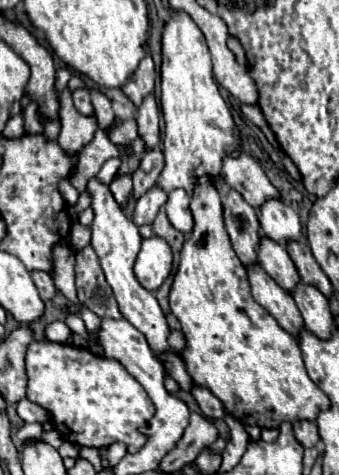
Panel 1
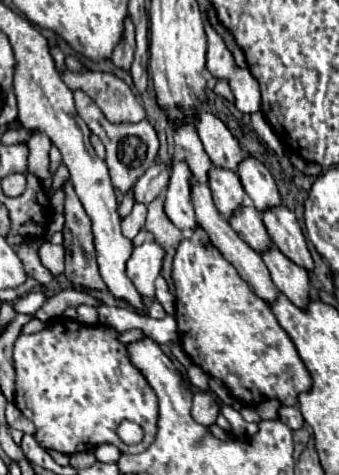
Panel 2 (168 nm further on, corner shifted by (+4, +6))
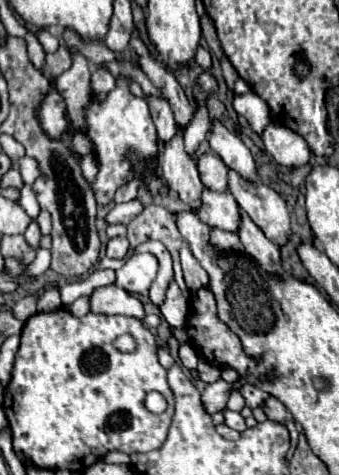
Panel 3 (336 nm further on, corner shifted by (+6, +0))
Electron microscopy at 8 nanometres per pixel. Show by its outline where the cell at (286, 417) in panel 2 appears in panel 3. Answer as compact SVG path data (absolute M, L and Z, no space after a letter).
M270 396L270 398L264 402L262 410L266 412L268 420L272 420L272 422L286 424L286 420L288 420L288 410L286 410L286 406L284 406L280 400L276 400L274 396Z

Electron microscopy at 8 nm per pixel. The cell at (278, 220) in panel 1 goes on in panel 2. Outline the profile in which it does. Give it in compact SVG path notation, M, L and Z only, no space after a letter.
M244 152L244 158L238 164L236 174L240 176L240 182L242 182L244 190L246 190L246 194L252 198L256 210L262 212L262 210L278 206L282 202L272 174L252 154Z

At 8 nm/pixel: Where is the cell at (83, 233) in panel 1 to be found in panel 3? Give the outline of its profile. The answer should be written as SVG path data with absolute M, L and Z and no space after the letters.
M50 288L50 290L44 290L42 298L38 300L38 312L54 312L58 310L62 304L60 300L60 290L58 288Z

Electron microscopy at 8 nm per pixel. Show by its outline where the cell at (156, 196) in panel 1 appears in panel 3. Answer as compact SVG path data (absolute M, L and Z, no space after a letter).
M110 238L108 246L106 246L106 254L110 258L124 258L130 250L130 242L128 238Z

